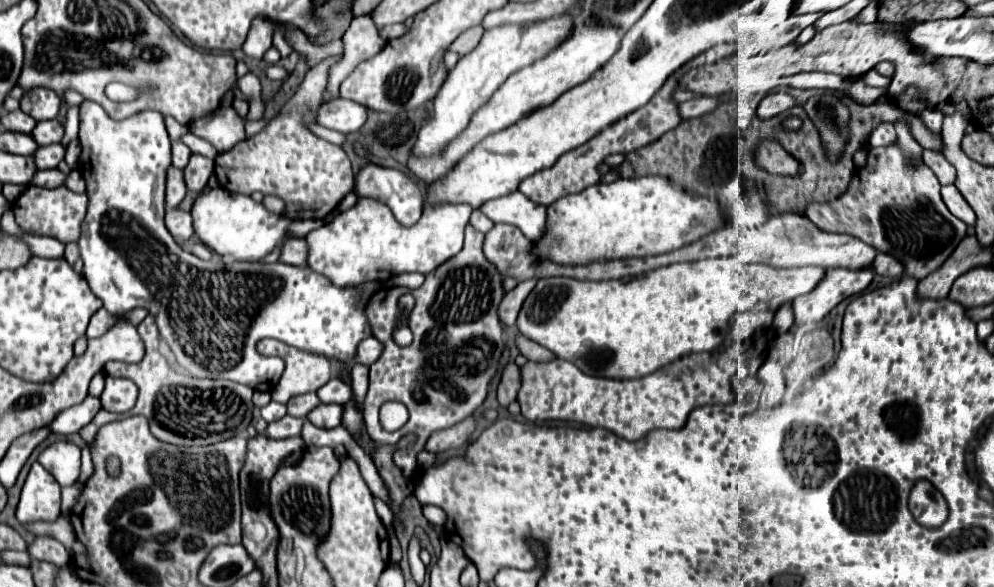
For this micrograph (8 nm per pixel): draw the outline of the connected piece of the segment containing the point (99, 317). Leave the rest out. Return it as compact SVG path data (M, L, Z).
M102 307L102 309L98 309L98 311L92 315L90 323L88 323L86 337L88 337L88 339L94 339L94 337L104 335L108 329L112 329L112 325L116 325L116 323L118 323L118 319L120 319L120 317L110 315L104 307Z

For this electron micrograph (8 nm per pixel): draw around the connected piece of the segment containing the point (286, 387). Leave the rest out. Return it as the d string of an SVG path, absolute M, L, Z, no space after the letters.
M262 339L256 345L260 355L278 355L284 359L286 369L282 379L272 391L272 401L286 403L294 395L318 391L330 377L330 359L318 353L306 353L276 339Z

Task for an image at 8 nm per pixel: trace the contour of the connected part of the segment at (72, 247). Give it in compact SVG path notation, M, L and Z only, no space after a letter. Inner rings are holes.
M68 243L68 245L66 245L64 259L72 265L72 269L76 269L76 273L80 273L80 271L82 271L82 257L80 257L78 243Z

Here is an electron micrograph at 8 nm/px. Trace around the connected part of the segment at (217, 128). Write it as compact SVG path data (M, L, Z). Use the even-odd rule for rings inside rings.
M222 107L220 111L194 121L190 125L190 131L210 141L220 153L232 149L236 143L246 139L244 119L234 111L234 107Z

